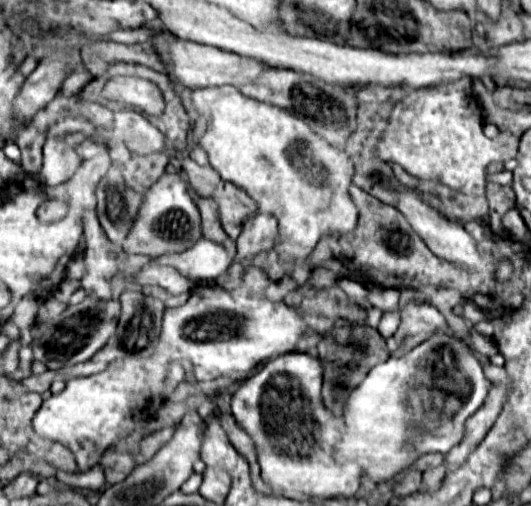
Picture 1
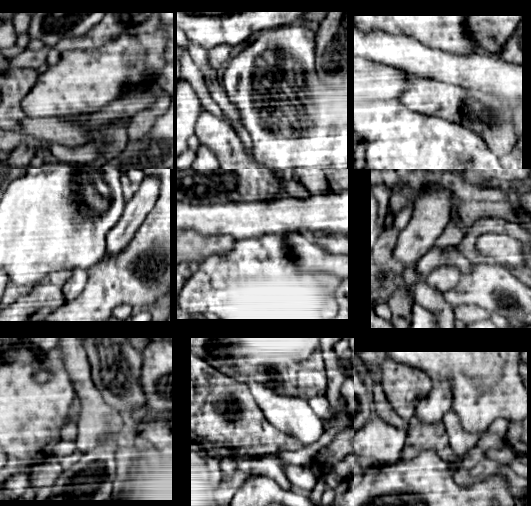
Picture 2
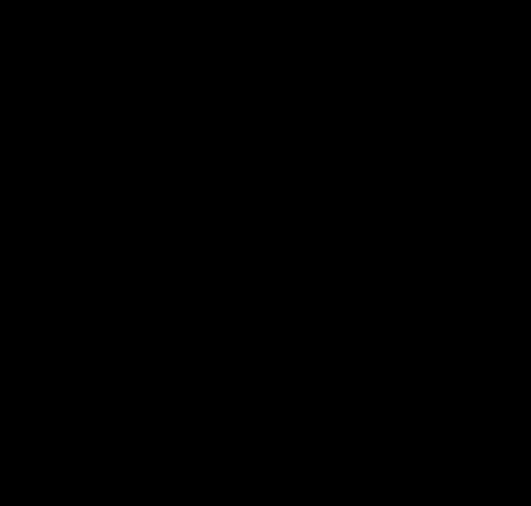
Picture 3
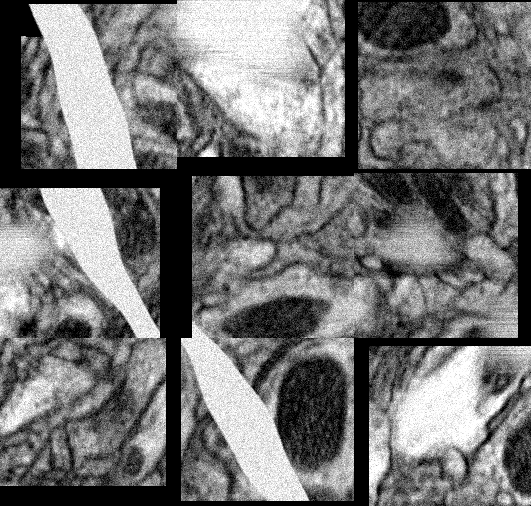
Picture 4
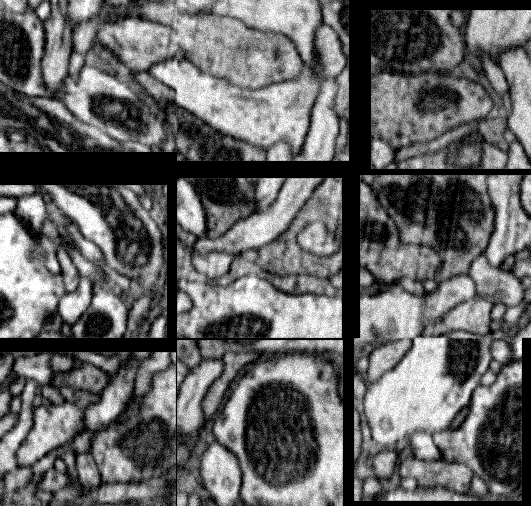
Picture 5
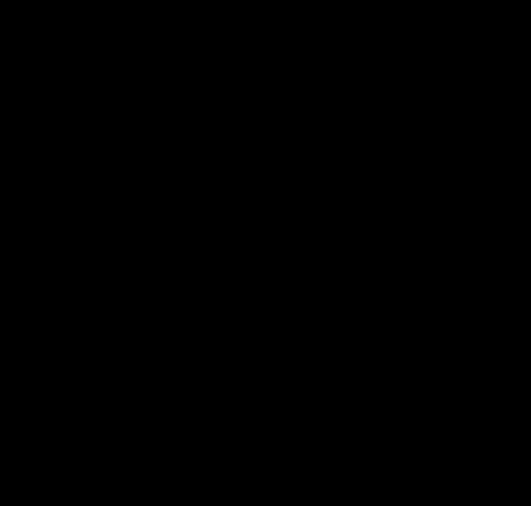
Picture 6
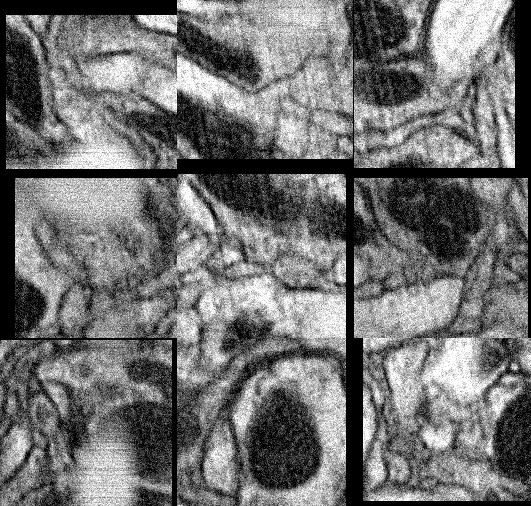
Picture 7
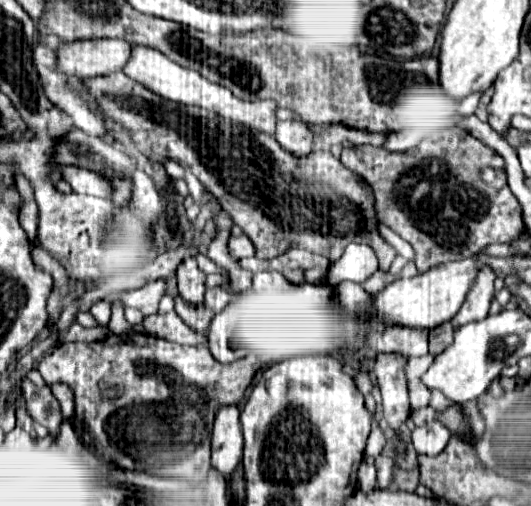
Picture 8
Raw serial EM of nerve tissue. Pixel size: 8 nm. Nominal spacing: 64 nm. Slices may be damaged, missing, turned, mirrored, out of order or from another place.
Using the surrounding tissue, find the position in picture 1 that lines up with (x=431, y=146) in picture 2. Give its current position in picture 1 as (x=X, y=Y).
(x=263, y=130)

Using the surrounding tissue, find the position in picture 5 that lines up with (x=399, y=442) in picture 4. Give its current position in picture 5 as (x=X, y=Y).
(x=371, y=430)

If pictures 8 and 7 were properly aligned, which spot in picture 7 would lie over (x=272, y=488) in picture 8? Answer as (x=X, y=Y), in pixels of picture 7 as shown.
(x=264, y=489)

